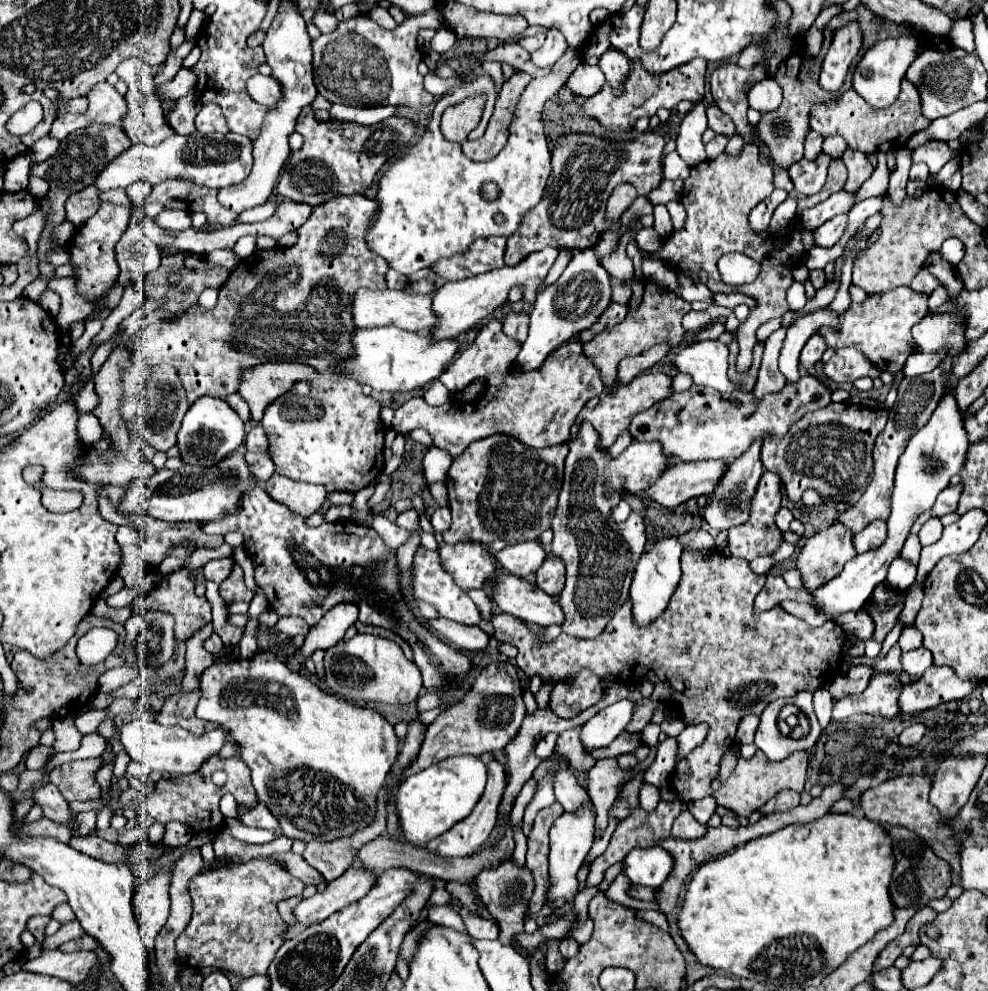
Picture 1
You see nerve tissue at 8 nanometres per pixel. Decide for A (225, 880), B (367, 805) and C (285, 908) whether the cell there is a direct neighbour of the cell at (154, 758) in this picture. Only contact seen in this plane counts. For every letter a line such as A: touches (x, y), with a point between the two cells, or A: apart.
A: apart
B: touches (226, 730)
C: apart

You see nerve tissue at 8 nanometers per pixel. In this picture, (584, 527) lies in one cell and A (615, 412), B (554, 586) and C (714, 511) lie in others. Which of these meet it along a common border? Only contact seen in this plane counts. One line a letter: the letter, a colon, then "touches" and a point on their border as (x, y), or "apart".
A: touches (593, 428)
B: touches (564, 569)
C: apart

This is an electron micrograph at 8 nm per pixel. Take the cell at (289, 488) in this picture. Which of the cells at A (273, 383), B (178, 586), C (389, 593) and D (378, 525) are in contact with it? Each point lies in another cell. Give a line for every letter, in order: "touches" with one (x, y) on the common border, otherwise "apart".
A: apart
B: apart
C: touches (283, 502)
D: apart

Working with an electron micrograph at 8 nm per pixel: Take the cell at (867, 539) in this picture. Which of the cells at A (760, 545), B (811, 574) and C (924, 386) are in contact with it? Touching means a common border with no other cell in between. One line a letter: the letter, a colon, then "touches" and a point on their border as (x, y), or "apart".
A: apart
B: touches (854, 543)
C: touches (869, 523)

